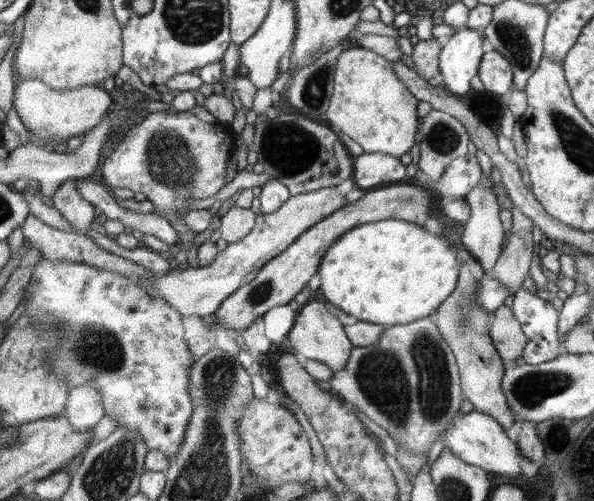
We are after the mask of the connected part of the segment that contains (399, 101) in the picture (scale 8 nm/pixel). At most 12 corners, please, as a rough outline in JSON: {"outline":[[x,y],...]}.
{"outline":[[361,46],[337,58],[326,123],[365,153],[415,151],[418,99]]}

